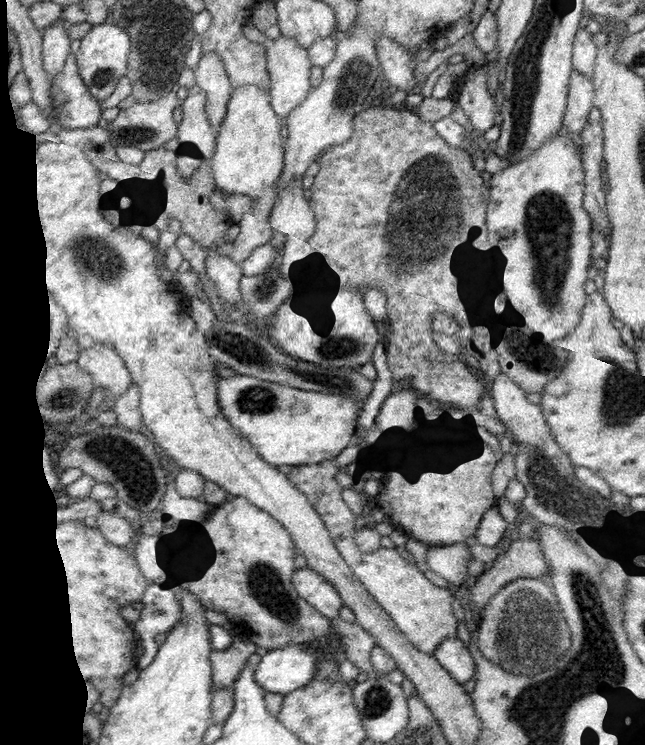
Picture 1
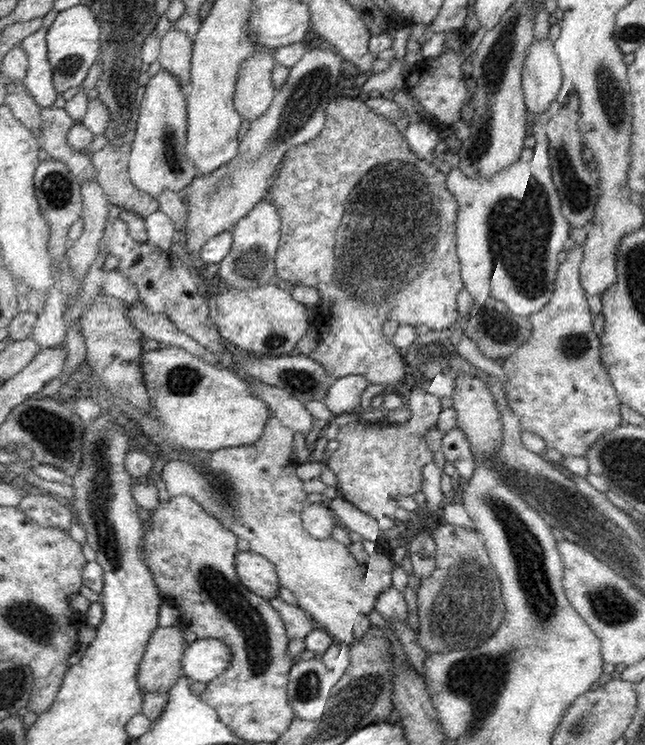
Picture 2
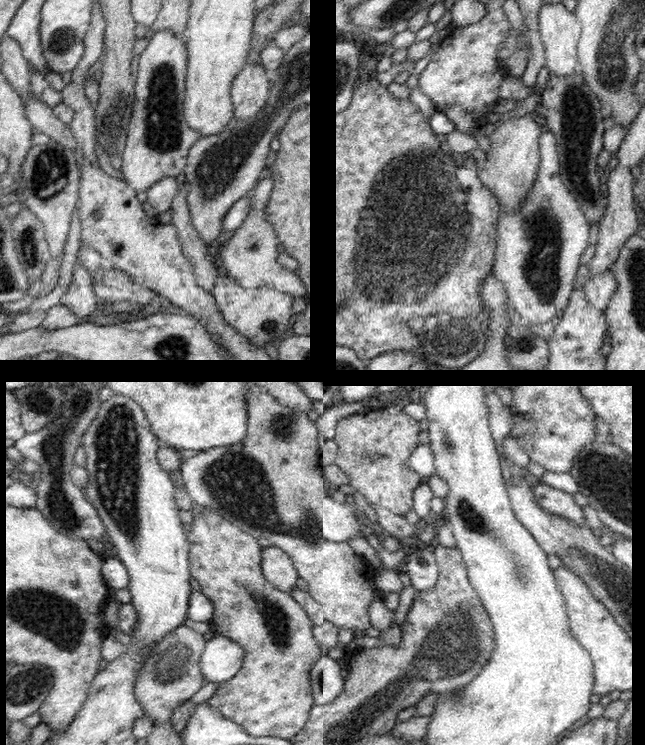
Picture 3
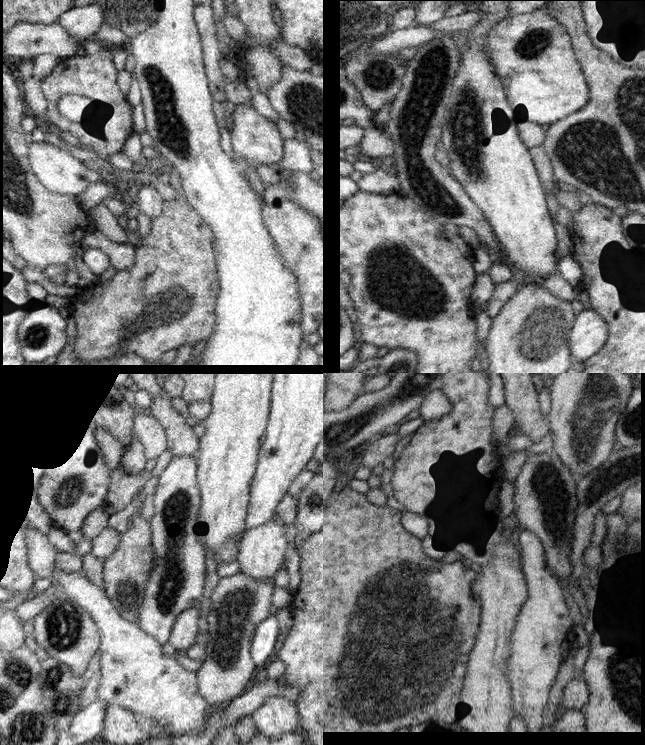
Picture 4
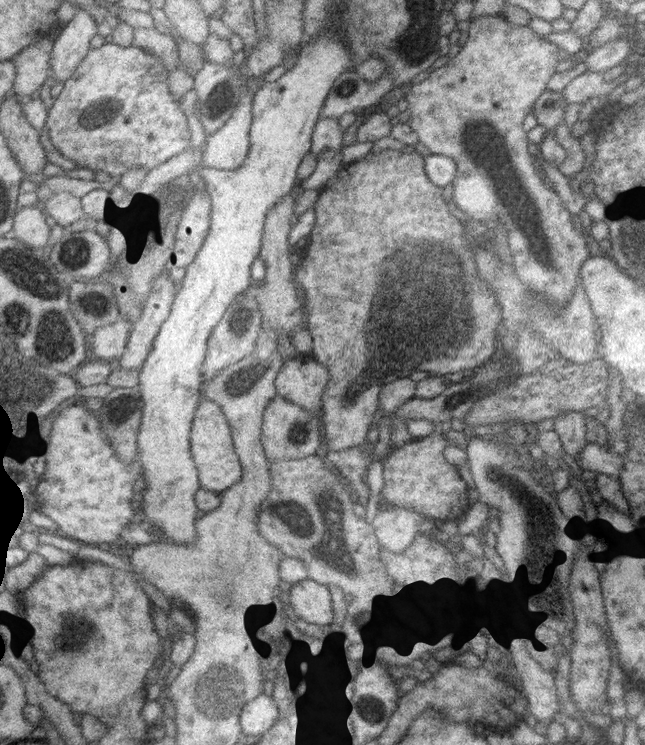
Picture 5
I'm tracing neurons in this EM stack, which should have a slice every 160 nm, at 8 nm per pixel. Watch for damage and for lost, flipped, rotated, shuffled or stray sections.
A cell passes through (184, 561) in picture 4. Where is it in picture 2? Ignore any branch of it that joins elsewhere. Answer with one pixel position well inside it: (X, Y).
(158, 160)

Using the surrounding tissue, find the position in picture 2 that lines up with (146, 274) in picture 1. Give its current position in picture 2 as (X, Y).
(82, 254)

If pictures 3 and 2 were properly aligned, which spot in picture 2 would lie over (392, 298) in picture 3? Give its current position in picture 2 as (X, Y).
(374, 314)

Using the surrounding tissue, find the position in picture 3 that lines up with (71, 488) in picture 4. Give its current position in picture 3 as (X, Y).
(71, 40)

